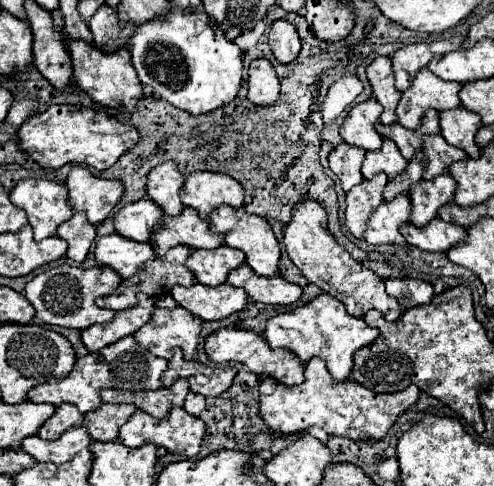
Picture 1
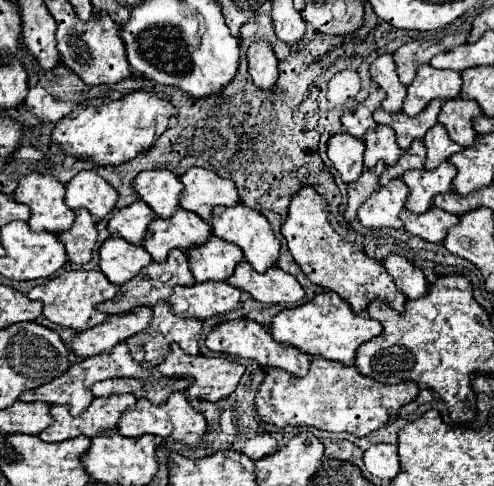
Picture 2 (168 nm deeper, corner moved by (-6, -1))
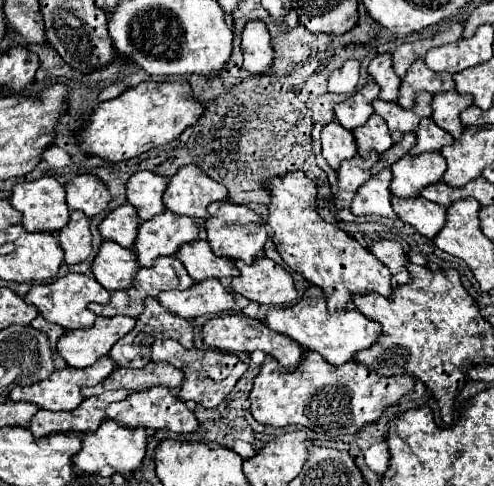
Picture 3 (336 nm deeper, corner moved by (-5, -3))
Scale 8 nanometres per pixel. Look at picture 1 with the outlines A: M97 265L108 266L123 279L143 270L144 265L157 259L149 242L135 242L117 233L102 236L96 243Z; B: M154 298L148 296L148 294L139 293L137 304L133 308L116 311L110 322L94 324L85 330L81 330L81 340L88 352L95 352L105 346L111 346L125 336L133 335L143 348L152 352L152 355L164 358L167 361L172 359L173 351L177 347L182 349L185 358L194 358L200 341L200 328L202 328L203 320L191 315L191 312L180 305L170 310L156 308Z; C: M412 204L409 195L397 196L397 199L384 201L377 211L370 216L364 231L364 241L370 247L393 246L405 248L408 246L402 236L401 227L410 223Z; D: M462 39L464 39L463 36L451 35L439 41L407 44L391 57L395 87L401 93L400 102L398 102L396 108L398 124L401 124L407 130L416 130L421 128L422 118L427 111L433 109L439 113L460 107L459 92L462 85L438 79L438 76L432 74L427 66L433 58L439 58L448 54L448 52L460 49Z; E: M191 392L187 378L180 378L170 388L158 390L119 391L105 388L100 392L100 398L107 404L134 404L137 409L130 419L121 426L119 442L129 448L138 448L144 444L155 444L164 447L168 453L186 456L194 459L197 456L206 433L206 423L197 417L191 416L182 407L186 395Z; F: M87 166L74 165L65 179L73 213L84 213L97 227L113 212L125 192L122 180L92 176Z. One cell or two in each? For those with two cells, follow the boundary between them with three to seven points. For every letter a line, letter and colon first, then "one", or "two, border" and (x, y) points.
A: one
B: two, border (155, 307), (149, 322), (132, 334)
C: one
D: two, border (426, 67), (423, 67), (413, 77), (409, 86), (400, 92)
E: two, border (181, 407), (175, 406), (162, 418), (154, 417), (142, 409), (137, 409)
F: one

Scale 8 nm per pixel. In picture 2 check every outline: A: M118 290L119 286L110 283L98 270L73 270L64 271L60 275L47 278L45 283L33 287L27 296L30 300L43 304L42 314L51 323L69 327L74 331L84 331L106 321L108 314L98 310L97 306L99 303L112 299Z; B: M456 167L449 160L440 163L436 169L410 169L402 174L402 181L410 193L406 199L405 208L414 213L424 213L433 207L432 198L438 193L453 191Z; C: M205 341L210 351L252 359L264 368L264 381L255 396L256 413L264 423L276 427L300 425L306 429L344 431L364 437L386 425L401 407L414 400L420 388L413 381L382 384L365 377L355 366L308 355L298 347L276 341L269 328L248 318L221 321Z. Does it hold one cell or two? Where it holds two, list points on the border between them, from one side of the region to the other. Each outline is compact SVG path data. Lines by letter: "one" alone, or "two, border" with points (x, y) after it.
A: one
B: one
C: two, border (311, 356), (308, 370), (302, 376), (296, 376), (274, 366), (267, 366), (264, 369)

